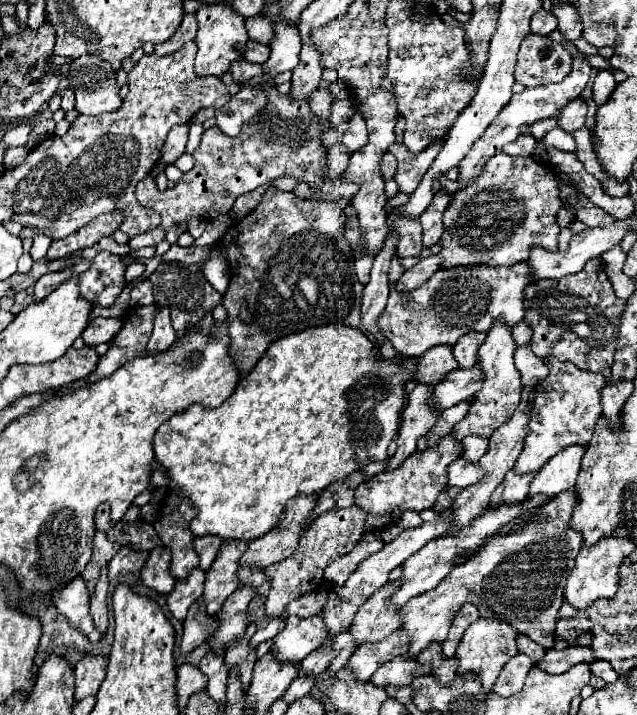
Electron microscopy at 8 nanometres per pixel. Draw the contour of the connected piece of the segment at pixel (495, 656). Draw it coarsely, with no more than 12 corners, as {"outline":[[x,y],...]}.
{"outline":[[478,618],[458,646],[458,672],[480,676],[490,692],[518,654],[506,622]]}

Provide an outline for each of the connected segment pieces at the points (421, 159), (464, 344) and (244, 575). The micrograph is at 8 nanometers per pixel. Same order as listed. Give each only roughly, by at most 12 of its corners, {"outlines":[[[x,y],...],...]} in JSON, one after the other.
{"outlines":[[[444,138],[424,154],[412,154],[404,144],[390,146],[398,160],[394,180],[400,192],[412,194],[432,166]],[[468,332],[452,346],[460,368],[476,364],[486,334]],[[240,566],[242,584],[252,584],[258,594],[268,594],[268,576],[264,570]]]}

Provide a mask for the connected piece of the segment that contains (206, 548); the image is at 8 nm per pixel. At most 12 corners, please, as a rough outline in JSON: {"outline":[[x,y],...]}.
{"outline":[[214,534],[194,540],[200,568],[212,566],[222,538]]}

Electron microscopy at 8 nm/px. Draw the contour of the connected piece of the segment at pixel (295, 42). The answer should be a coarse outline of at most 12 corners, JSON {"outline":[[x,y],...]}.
{"outline":[[274,26],[270,76],[293,70],[300,62],[300,34],[296,26]]}

